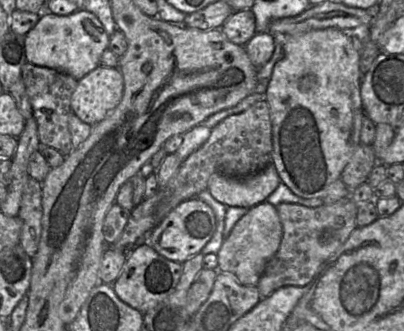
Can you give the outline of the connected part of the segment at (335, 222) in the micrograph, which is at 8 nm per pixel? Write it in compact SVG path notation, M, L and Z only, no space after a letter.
M350 196L319 207L306 207L294 203L280 203L275 207L280 217L282 238L278 250L267 263L257 284L261 299L281 287L307 285L326 260L358 227L357 205Z

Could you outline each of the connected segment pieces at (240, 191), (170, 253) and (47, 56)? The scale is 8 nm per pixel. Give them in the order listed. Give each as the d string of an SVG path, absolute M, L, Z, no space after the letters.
M271 163L264 170L245 178L213 174L208 180L212 197L227 207L252 208L266 201L281 180Z
M191 198L179 204L148 235L147 244L168 260L183 264L201 252L211 240L216 229L213 210L198 198Z
M85 9L70 15L56 15L44 10L36 25L25 35L28 63L68 74L77 81L100 65L101 55L108 47L109 35L103 24Z

